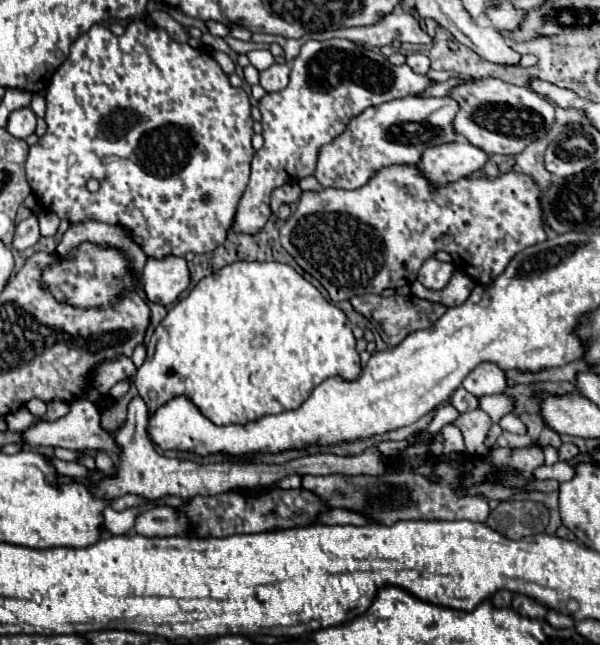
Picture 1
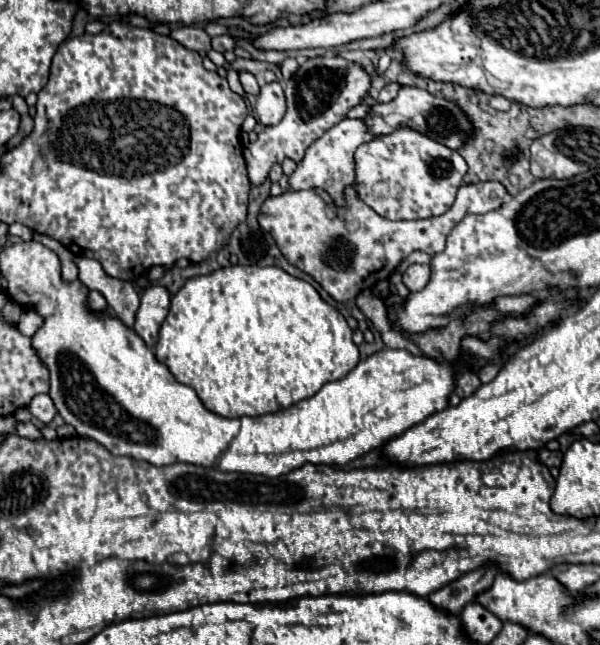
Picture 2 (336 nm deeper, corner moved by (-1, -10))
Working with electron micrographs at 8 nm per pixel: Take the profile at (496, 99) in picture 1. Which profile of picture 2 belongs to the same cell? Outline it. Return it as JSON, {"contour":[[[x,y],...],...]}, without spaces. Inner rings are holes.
{"contour":[[[402,86],[398,96],[392,102],[376,104],[372,114],[366,116],[366,122],[374,134],[390,134],[390,132],[406,126],[406,128],[418,130],[420,134],[424,134],[424,136],[428,136],[428,138],[452,148],[452,150],[460,150],[470,138],[474,138],[474,124],[470,122],[470,116],[456,102],[450,102],[446,98],[438,98],[438,96],[430,94],[428,90],[422,90],[416,86]],[[388,114],[396,114],[396,118],[398,118],[396,128],[386,122]]]}

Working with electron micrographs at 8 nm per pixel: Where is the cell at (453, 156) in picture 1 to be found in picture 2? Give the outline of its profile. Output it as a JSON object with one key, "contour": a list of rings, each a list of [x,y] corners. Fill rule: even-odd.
{"contour":[[[400,128],[388,136],[374,138],[356,150],[356,190],[360,200],[390,220],[444,214],[452,206],[466,170],[466,160],[456,150],[410,128]],[[378,184],[382,184],[384,190],[376,194]]]}

